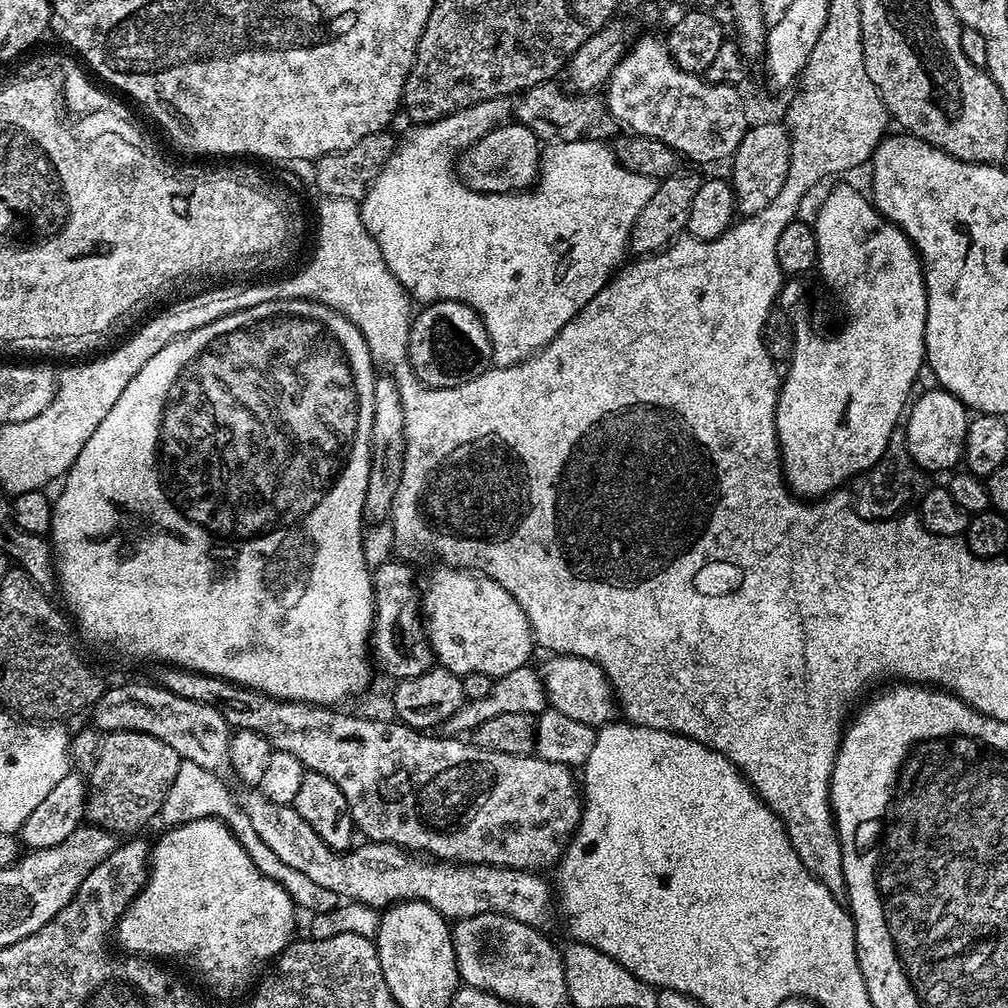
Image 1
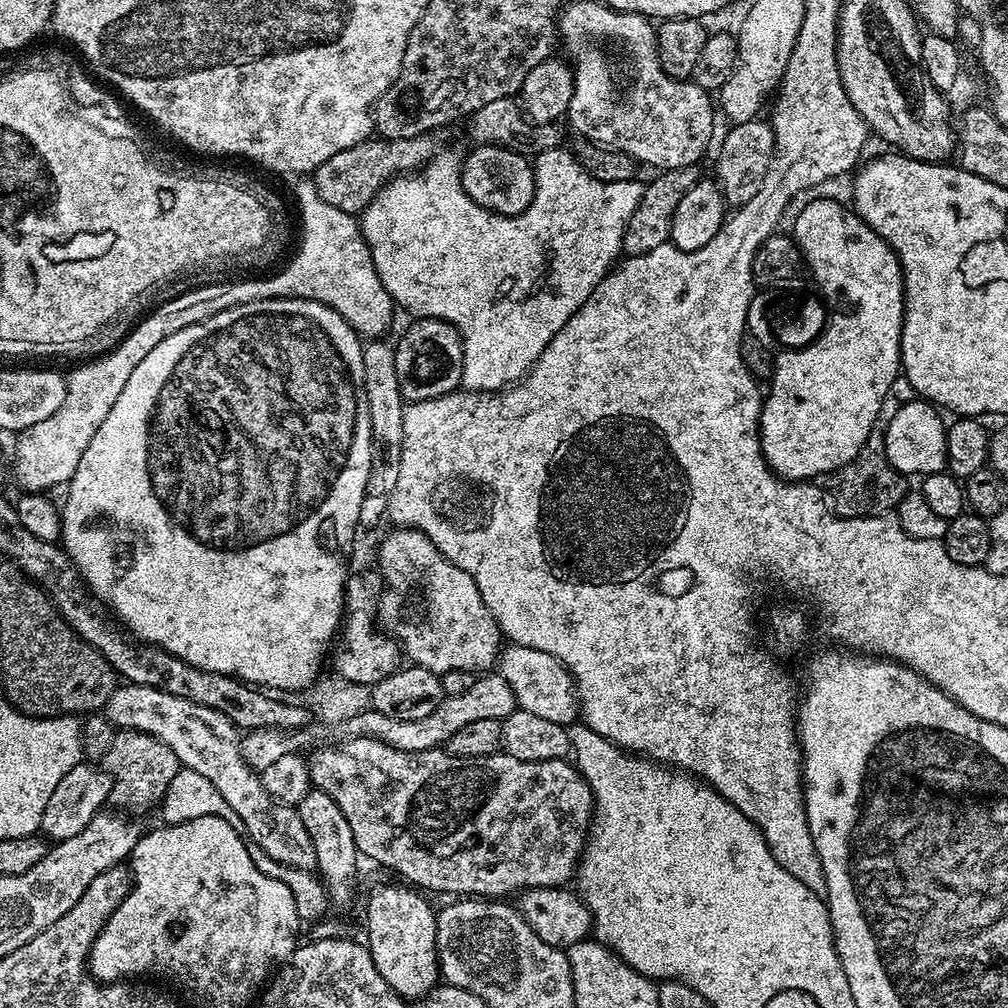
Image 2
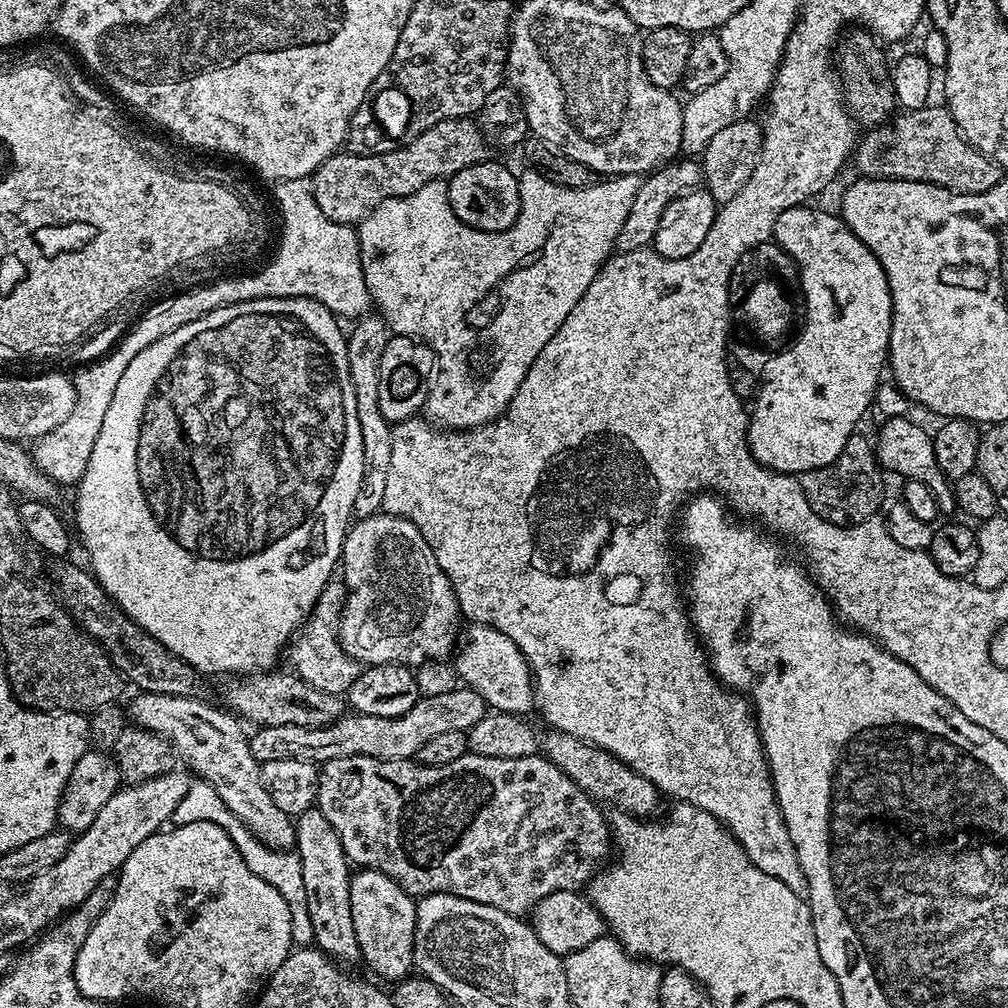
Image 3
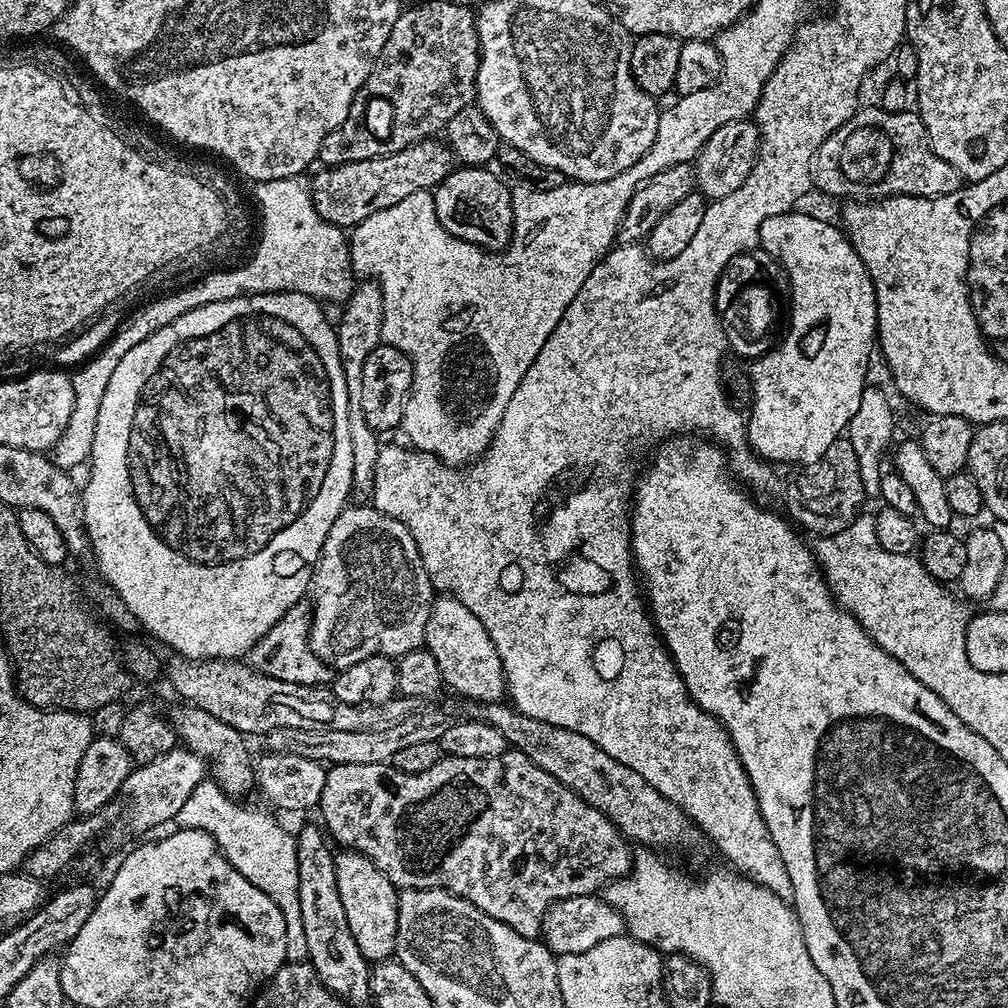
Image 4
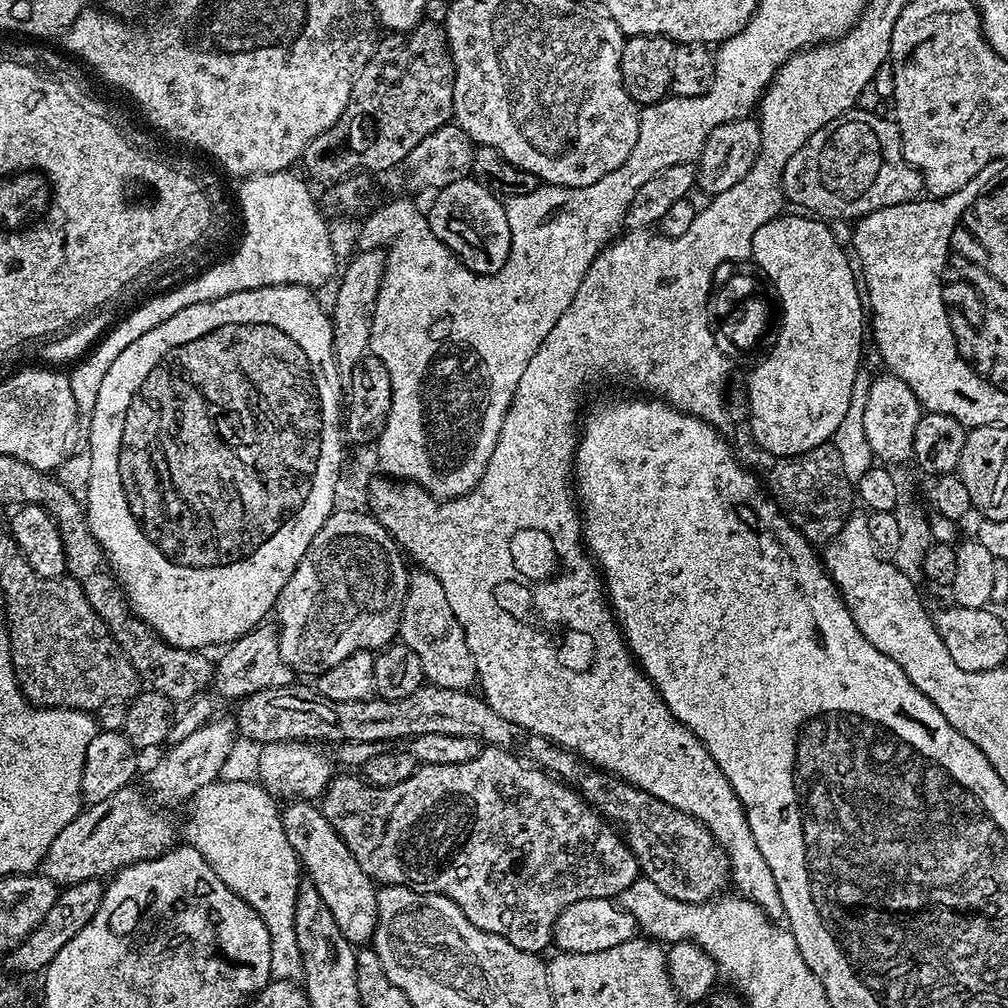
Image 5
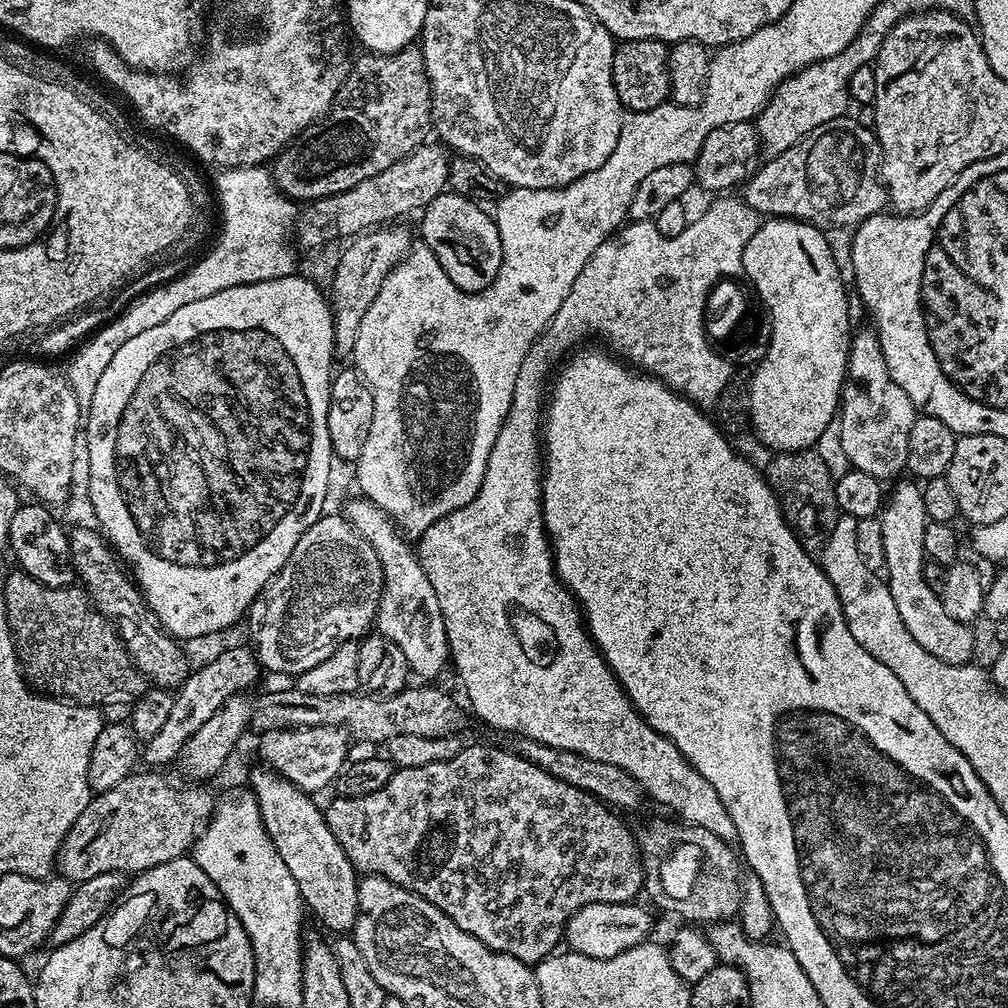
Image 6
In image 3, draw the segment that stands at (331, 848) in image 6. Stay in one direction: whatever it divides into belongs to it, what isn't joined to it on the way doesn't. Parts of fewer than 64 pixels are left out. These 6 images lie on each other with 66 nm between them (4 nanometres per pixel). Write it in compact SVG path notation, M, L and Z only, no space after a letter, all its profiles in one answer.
M360 868L352 872L350 914L354 918L360 960L391 982L405 979L414 968L412 947L416 933L416 900L386 873L376 868Z

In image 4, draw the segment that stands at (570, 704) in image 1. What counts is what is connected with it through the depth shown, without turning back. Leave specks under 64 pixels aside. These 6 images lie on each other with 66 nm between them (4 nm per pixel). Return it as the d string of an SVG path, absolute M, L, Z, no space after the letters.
M442 594L433 601L425 624L425 647L434 654L441 681L475 703L499 703L506 694L504 667L489 632L455 597Z

